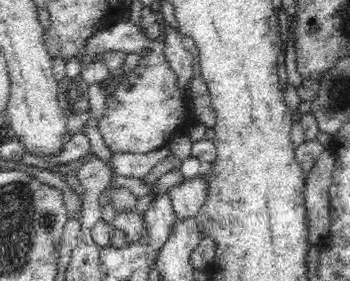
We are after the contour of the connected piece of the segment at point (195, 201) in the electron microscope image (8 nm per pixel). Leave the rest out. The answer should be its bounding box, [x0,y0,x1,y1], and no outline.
[168,168,211,223]

